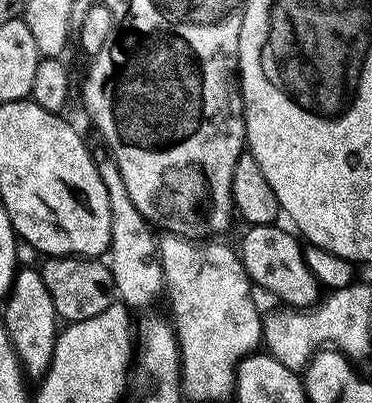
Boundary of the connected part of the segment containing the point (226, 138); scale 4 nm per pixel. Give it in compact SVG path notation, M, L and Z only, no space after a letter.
M243 94L237 97L237 115L223 115L223 117L211 115L211 119L207 121L209 123L189 123L189 125L183 123L185 125L183 141L163 145L161 153L173 159L173 165L183 165L183 161L199 161L199 165L207 165L207 173L211 173L211 185L215 185L215 205L227 211L232 208L233 167L245 151L247 127L243 124Z

